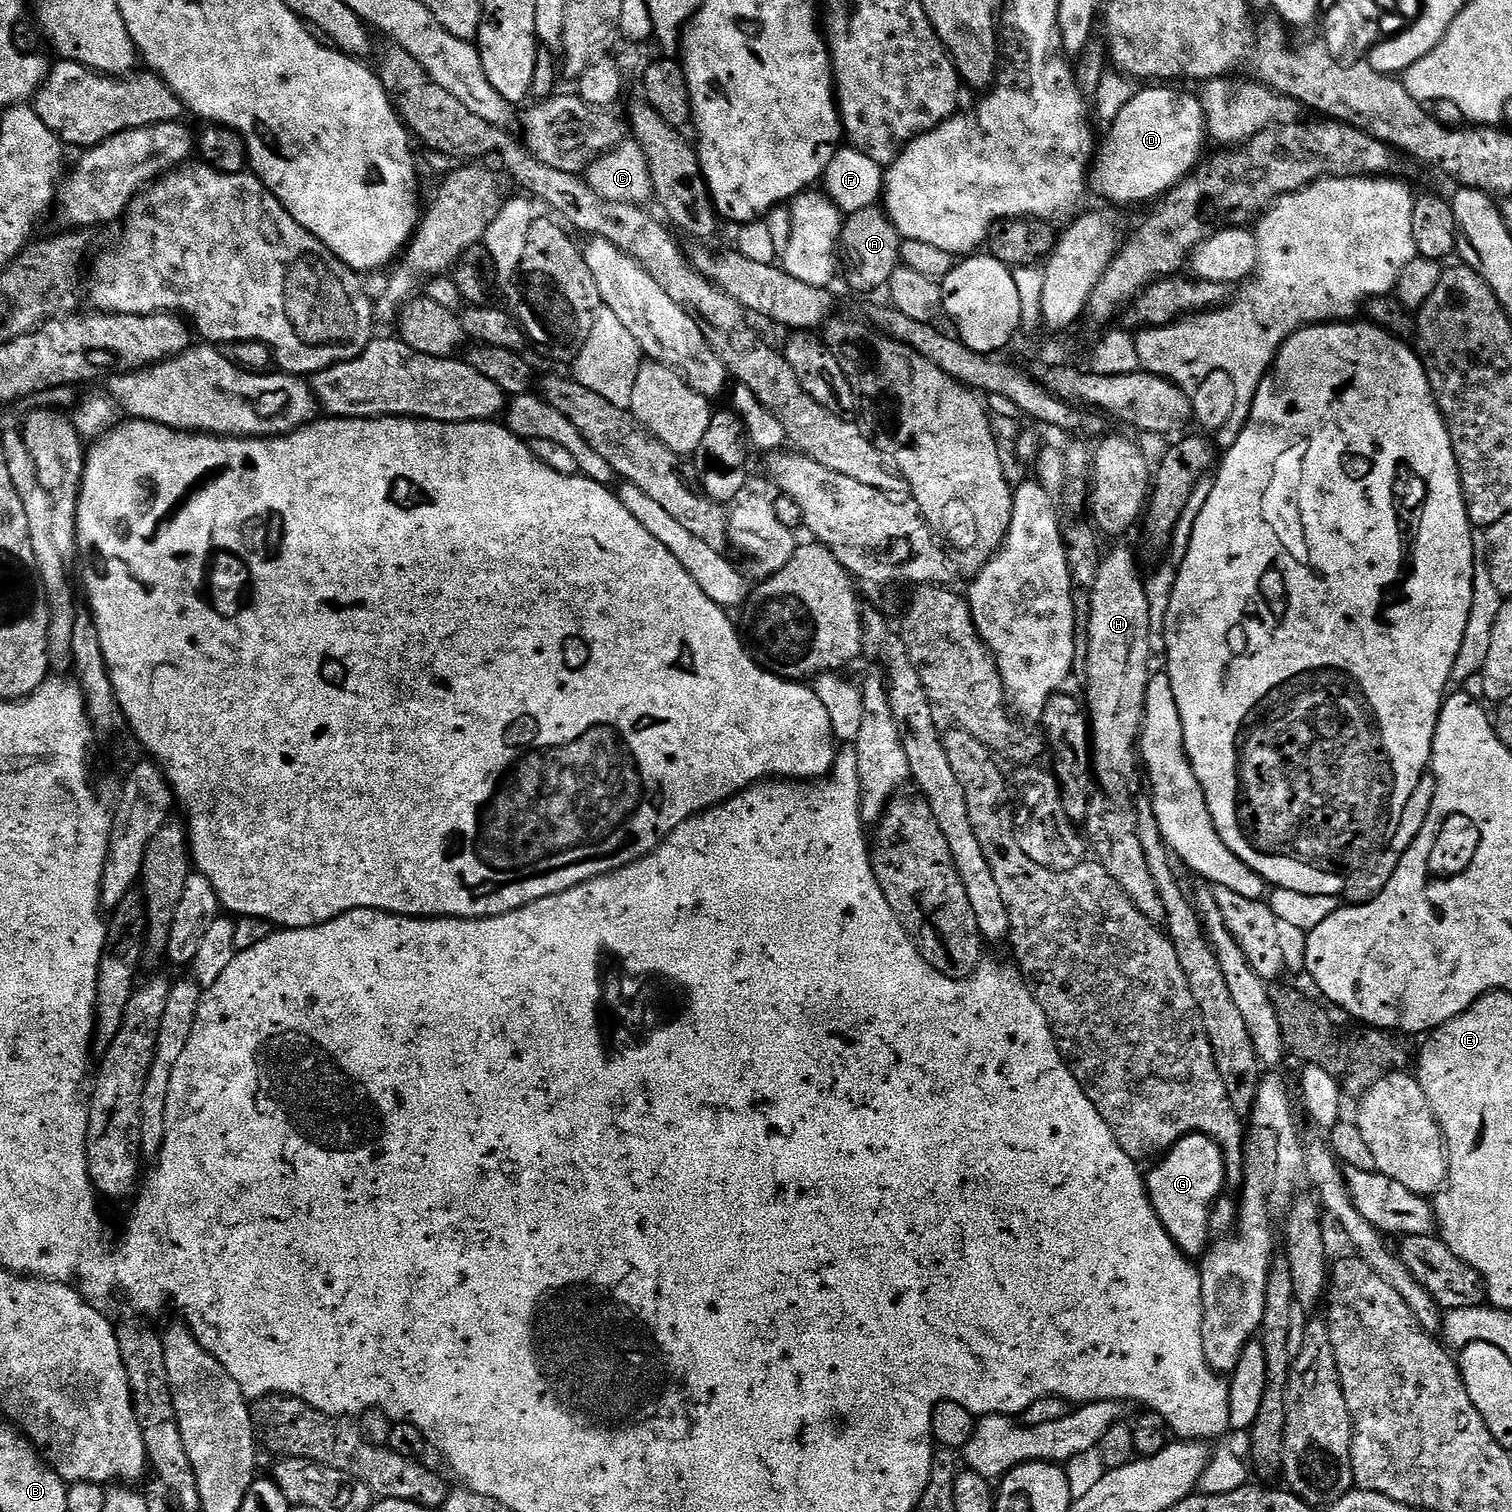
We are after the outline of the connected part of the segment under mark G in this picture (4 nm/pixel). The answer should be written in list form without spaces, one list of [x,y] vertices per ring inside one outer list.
[[[1184,1136],[1157,1164],[1160,1165],[1146,1176],[1150,1202],[1181,1252],[1189,1258],[1199,1257],[1210,1244],[1208,1223],[1212,1206],[1226,1188],[1222,1150],[1209,1136]]]

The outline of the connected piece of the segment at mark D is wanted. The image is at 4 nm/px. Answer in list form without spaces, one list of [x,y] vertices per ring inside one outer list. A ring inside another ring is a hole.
[[[1141,87],[1135,96],[1130,98],[1130,102],[1122,107],[1122,112],[1107,129],[1109,130],[1108,137],[1105,140],[1103,137],[1095,153],[1094,167],[1090,172],[1091,191],[1096,191],[1098,195],[1105,196],[1116,204],[1140,204],[1143,200],[1152,202],[1171,192],[1201,163],[1205,155],[1206,121],[1199,95],[1192,93],[1191,96],[1188,92],[1175,92],[1172,88],[1175,87]]]

